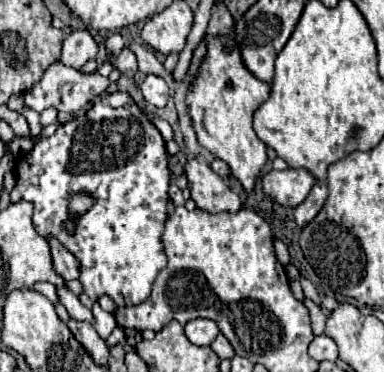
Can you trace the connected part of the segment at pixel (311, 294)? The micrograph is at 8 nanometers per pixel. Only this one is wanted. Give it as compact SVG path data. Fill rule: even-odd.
M300 276L299 281L301 283L304 295L311 299L316 305L321 306L319 293L315 286L304 276Z

